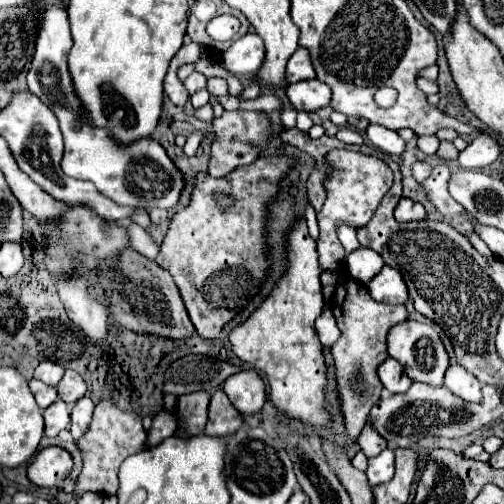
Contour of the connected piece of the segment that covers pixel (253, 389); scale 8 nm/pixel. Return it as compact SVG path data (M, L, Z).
M246 369L228 377L224 381L224 393L242 415L260 411L266 401L266 385L254 369Z

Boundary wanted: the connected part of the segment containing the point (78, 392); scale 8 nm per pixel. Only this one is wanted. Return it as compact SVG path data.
M68 369L64 373L64 377L62 377L62 381L58 383L58 397L62 401L66 401L68 405L74 405L84 395L86 395L86 383L84 383L84 379L76 371Z

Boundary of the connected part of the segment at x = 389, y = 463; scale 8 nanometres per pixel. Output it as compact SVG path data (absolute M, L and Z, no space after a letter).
M388 447L380 455L368 459L368 469L366 469L370 485L386 483L394 477L394 451Z

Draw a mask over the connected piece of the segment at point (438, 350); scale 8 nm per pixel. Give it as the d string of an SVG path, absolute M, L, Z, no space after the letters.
M418 321L396 323L388 331L388 355L404 367L404 371L412 381L420 381L432 387L440 387L444 383L444 373L450 367L450 359L438 331L432 325Z

